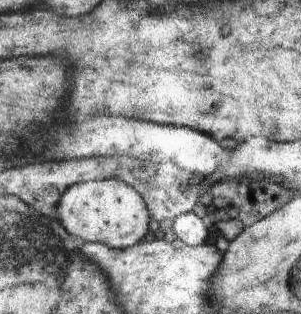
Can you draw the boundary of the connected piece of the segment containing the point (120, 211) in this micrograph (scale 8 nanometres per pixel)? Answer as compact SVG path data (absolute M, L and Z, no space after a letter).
M120 179L93 180L74 185L61 198L59 221L84 242L99 242L117 249L134 248L150 233L153 215L142 195Z

